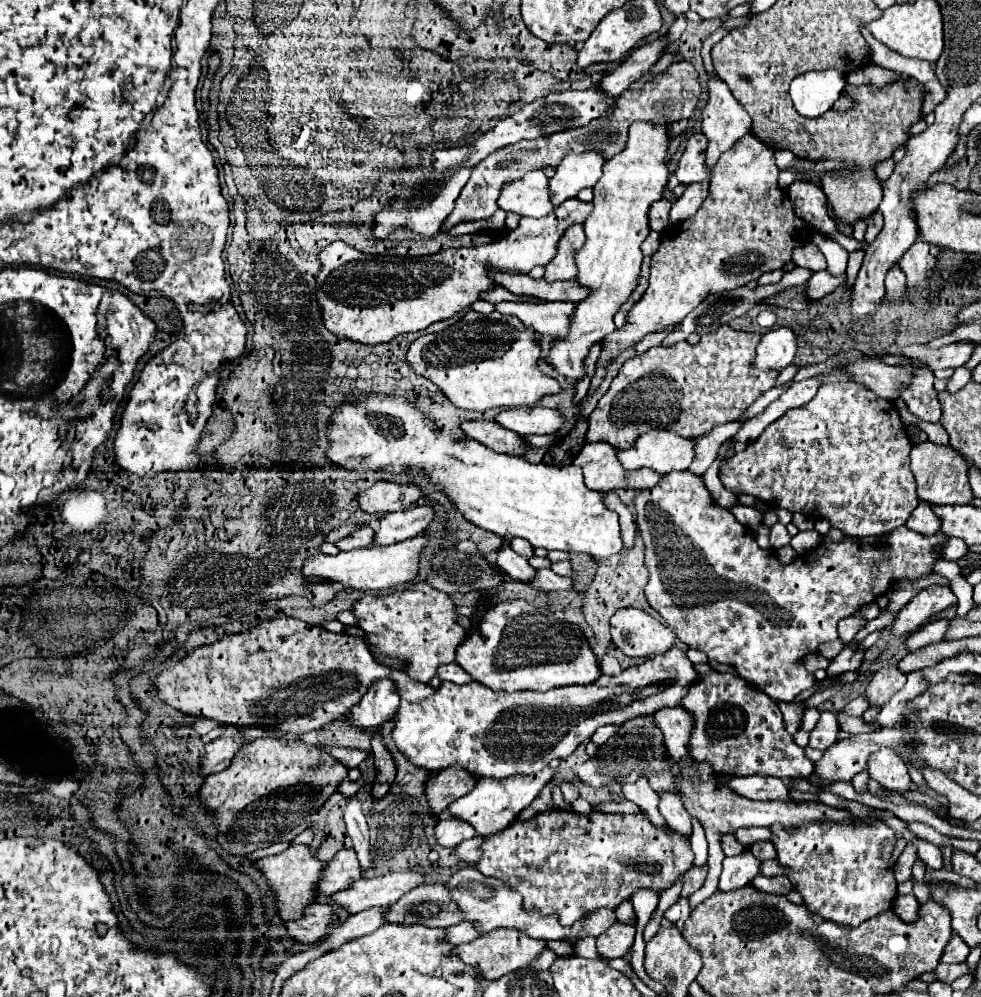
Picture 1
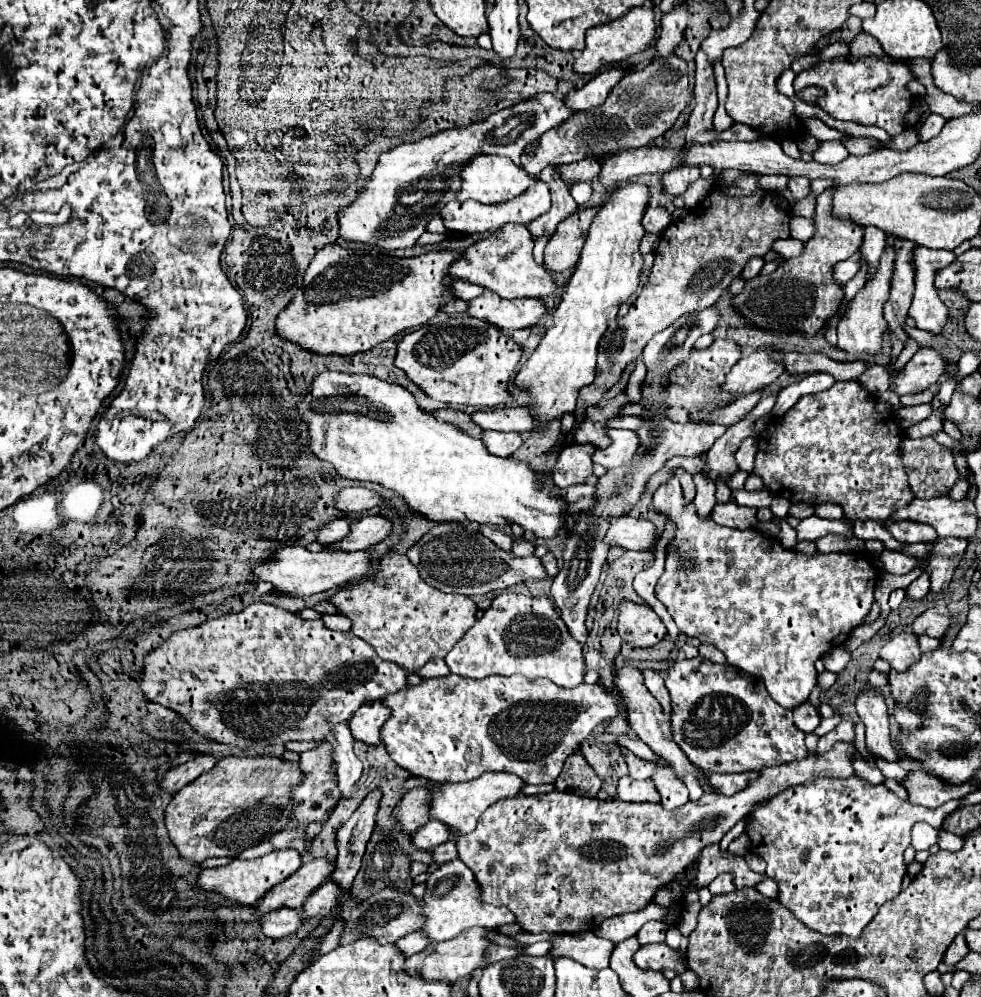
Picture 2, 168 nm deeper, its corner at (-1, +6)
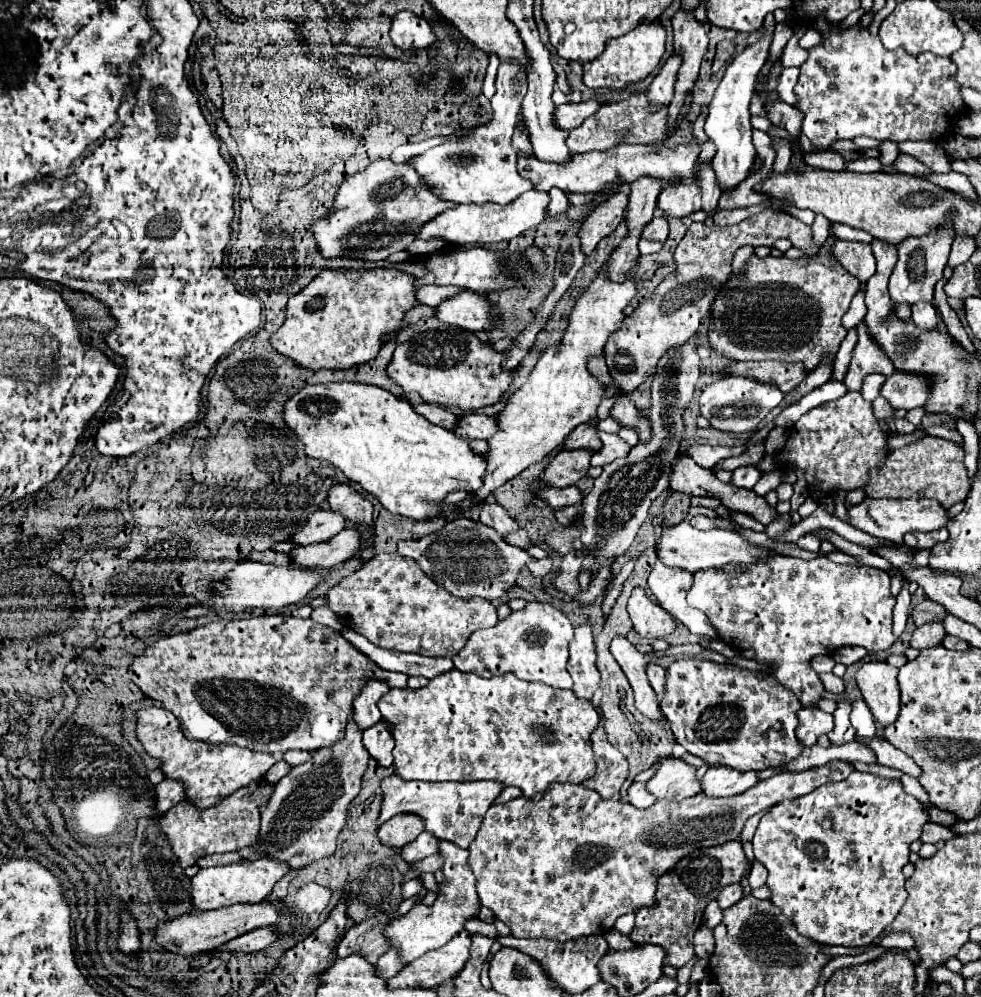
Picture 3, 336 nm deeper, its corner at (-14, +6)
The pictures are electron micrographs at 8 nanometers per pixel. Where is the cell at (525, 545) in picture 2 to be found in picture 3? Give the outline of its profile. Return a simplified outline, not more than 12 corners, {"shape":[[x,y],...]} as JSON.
{"shape":[[516,531],[506,537],[514,547],[528,549],[534,543],[526,531]]}

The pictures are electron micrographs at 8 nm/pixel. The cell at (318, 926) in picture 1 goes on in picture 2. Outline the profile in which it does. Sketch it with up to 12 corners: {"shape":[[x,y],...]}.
{"shape":[[301,909],[263,915],[261,933],[281,939],[301,927]]}

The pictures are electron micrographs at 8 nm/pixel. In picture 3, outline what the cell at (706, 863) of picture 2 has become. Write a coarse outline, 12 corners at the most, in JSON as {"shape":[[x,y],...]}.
{"shape":[[740,841],[694,851],[660,877],[630,939],[694,957],[706,905],[750,873]]}

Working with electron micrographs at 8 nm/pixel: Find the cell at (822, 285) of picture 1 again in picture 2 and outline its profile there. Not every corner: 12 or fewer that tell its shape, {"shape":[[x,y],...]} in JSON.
{"shape":[[861,255],[837,263],[833,277],[845,285],[861,269]]}

